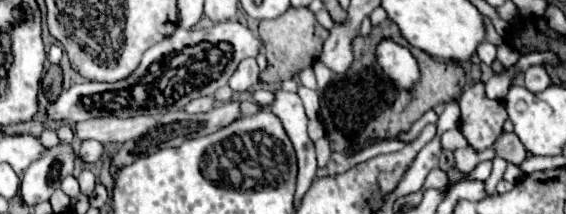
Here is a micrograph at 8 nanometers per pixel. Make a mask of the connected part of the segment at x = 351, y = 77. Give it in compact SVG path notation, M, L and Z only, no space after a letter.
M386 18L382 24L374 26L368 36L354 38L352 66L344 74L334 78L328 84L328 88L324 90L324 100L326 100L326 110L328 110L324 116L324 124L326 124L326 136L328 136L334 152L354 156L352 146L362 146L368 140L396 138L400 132L406 132L418 118L422 118L436 104L448 104L448 102L456 100L460 96L462 88L466 88L466 84L468 84L466 74L458 64L438 62L432 56L428 56L426 52L410 46L410 52L414 54L414 58L420 64L422 78L410 92L404 92L398 88L394 90L390 80L382 74L382 70L374 58L374 48L382 38L392 38L398 44L406 46L406 40L402 38L398 26L394 26L394 22L390 22L390 18Z

